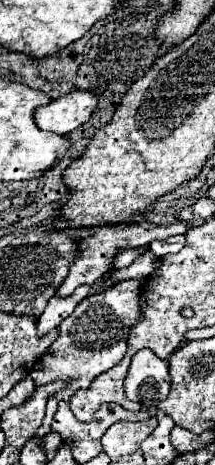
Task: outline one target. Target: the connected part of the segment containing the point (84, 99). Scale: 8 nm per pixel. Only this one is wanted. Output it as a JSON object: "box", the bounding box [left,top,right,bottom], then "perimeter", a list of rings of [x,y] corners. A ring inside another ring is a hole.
{"box":[35,91,97,135],"perimeter":[[[71,91],[49,105],[35,109],[35,123],[43,131],[53,131],[57,135],[67,135],[85,123],[85,111],[97,107],[95,95],[89,91]]]}

